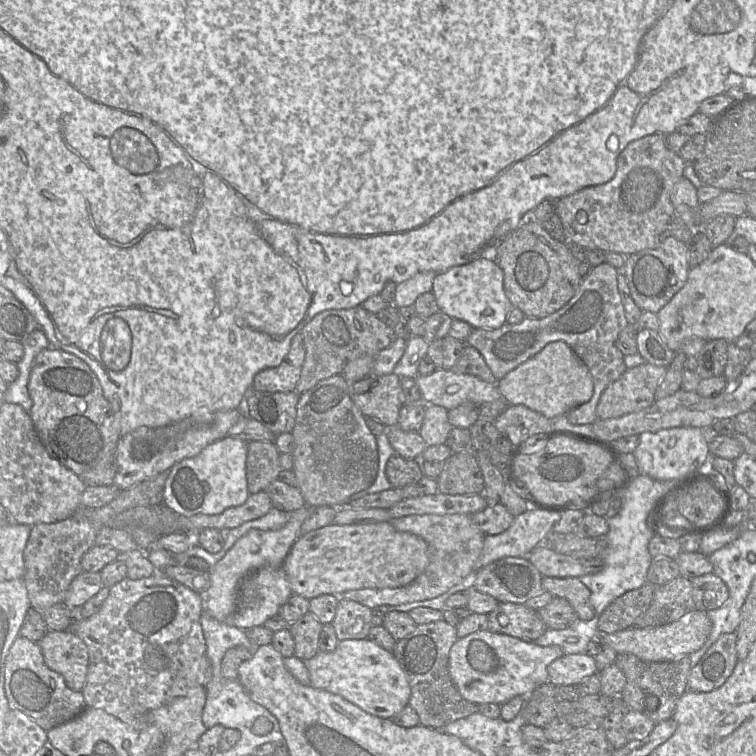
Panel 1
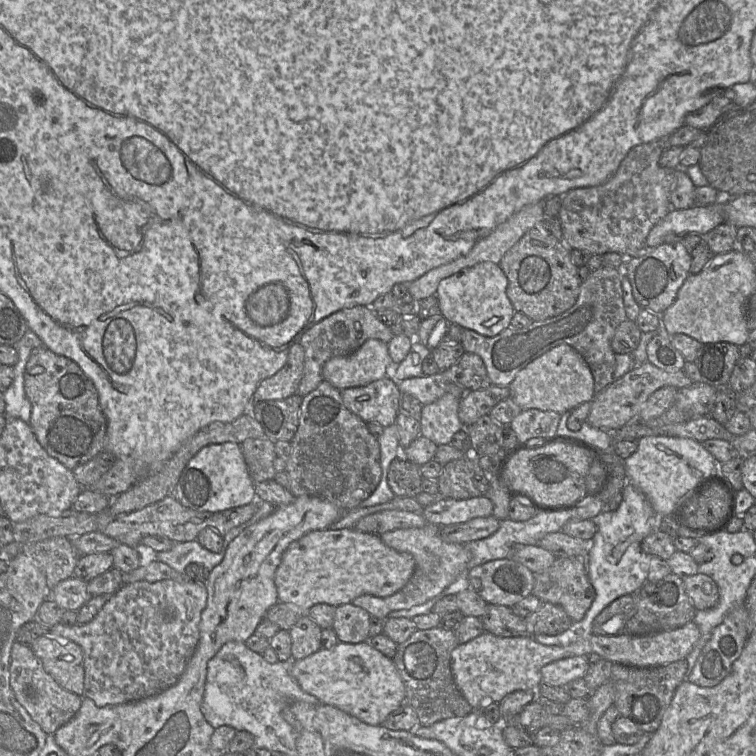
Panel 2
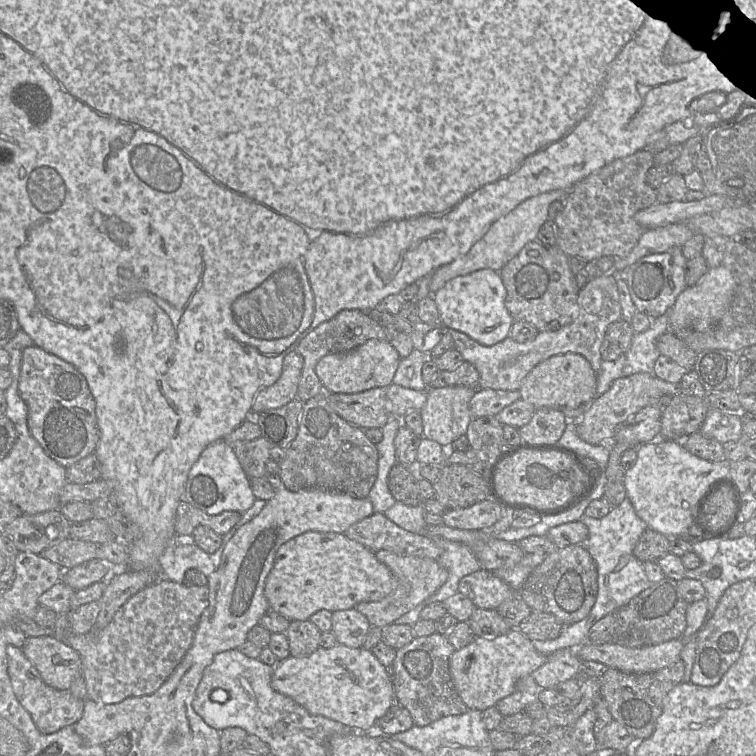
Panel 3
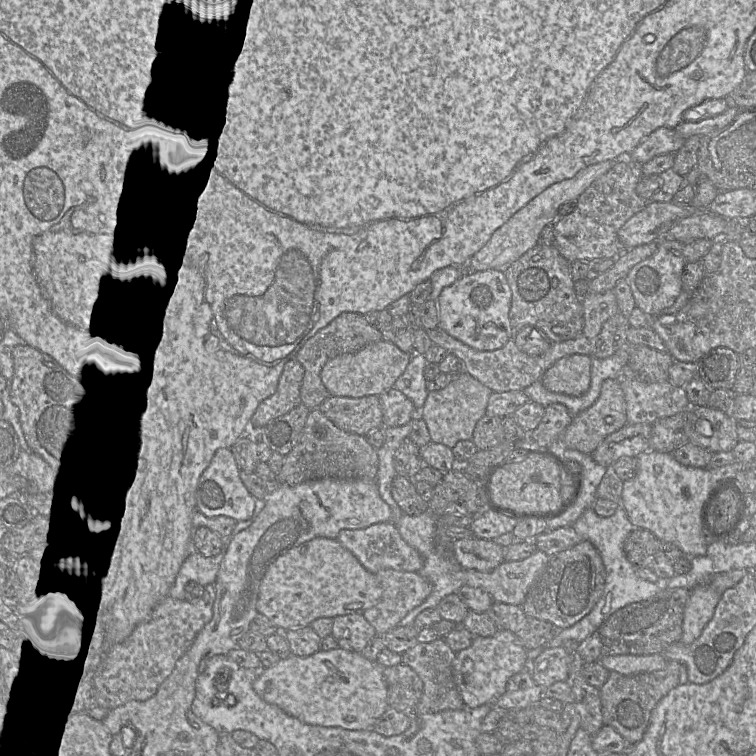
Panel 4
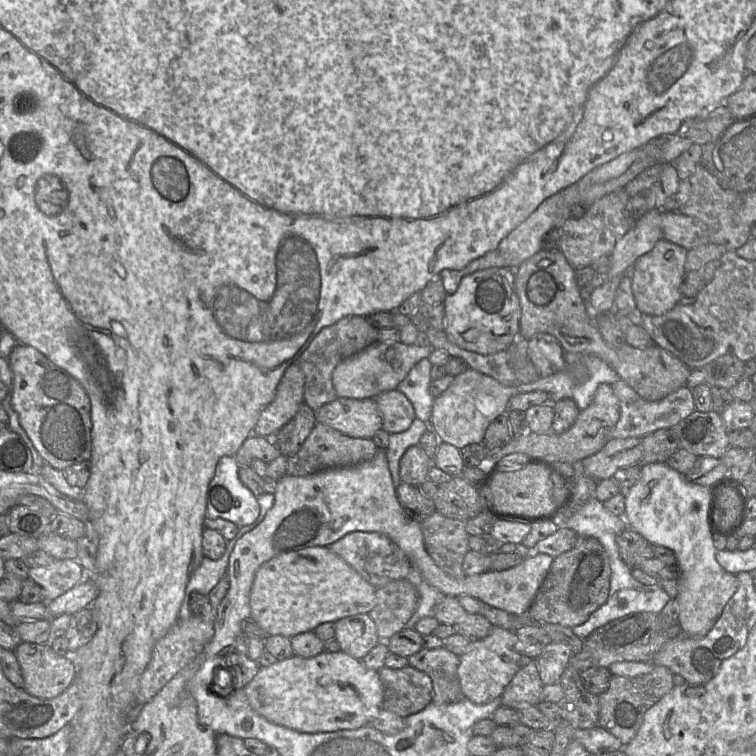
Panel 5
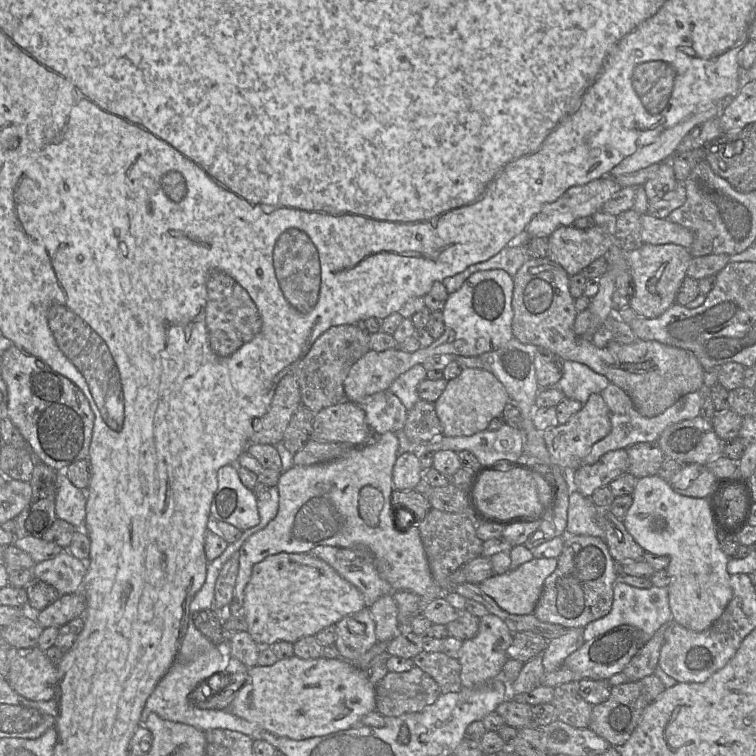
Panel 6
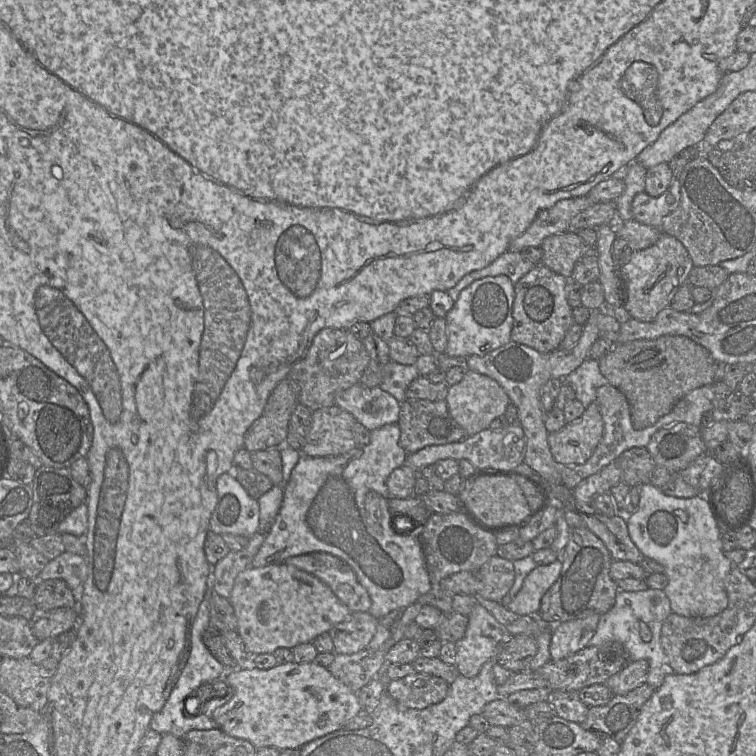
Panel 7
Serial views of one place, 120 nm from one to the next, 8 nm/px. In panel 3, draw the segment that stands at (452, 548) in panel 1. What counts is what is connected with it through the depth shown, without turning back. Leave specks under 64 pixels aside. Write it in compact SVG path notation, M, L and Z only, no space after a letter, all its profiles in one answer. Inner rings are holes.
M386 550L376 552L376 557L391 571L395 579L395 589L382 600L361 602L355 609L363 614L371 625L381 629L394 623L396 619L436 593L448 579L448 571L433 558L399 556Z

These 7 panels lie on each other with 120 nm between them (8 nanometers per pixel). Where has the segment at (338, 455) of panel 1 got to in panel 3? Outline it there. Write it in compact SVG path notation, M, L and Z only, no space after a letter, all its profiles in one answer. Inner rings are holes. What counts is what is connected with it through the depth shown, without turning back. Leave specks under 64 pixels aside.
M327 393L304 402L296 438L286 448L286 458L280 464L284 488L297 492L323 489L366 498L378 474L378 450L362 428L341 418L329 405Z

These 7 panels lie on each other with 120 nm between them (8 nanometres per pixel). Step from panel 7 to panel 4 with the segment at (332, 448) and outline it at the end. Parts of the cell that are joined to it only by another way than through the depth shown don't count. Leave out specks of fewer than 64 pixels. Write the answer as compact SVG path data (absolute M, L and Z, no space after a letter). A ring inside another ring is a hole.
M329 396L317 408L338 428L366 436L383 427L379 396L360 398Z

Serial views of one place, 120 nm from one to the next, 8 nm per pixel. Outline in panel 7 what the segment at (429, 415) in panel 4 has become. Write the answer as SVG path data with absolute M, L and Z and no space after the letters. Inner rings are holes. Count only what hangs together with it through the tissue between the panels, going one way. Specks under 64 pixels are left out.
M471 370L465 371L460 382L449 386L445 401L449 414L464 429L467 436L489 429L491 422L503 416L510 404L508 395L494 379Z

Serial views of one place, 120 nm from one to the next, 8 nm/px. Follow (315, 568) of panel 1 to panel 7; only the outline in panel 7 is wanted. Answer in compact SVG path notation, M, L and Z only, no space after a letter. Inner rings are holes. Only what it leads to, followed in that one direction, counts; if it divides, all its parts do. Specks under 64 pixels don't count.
M284 562L263 567L248 567L240 572L228 599L237 617L237 632L251 656L273 654L278 648L293 649L299 644L313 642L317 636L328 632L352 613L321 580Z

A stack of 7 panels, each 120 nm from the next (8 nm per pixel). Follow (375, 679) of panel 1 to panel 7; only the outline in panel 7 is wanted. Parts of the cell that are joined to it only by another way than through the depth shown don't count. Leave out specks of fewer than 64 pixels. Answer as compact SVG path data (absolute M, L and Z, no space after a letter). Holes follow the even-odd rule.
M313 662L277 664L270 669L230 669L222 678L233 691L232 698L217 708L212 718L229 736L249 741L256 749L275 747L279 750L300 749L306 743L334 732L362 709L357 692L335 678L330 671Z

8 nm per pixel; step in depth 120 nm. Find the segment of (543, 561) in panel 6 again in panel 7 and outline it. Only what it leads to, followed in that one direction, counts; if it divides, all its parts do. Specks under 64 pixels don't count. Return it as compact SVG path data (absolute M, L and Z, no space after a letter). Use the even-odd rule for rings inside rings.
M561 557L548 565L538 565L524 579L519 592L507 608L518 615L537 615L541 599L558 579L562 569Z

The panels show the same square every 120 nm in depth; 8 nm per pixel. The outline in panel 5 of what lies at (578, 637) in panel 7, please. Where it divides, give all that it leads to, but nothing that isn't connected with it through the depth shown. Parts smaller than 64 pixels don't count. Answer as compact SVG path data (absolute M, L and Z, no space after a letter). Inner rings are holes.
M551 642L547 645L536 659L542 683L558 683L572 656L573 651L568 644Z

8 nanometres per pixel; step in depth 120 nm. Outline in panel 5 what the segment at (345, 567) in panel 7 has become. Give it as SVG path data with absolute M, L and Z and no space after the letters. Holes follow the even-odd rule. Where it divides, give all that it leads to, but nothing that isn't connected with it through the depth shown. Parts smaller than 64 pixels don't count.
M351 532L328 547L375 589L385 586L392 580L405 579L406 573L411 570L411 561L405 553L389 537L379 532Z

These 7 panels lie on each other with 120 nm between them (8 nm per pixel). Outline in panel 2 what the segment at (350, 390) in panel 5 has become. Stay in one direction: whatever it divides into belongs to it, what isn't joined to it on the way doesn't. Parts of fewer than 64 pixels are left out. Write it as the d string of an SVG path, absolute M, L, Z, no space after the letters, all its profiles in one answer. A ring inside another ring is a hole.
M369 339L353 354L328 360L323 366L322 376L341 390L365 386L389 375L391 369L387 343Z

